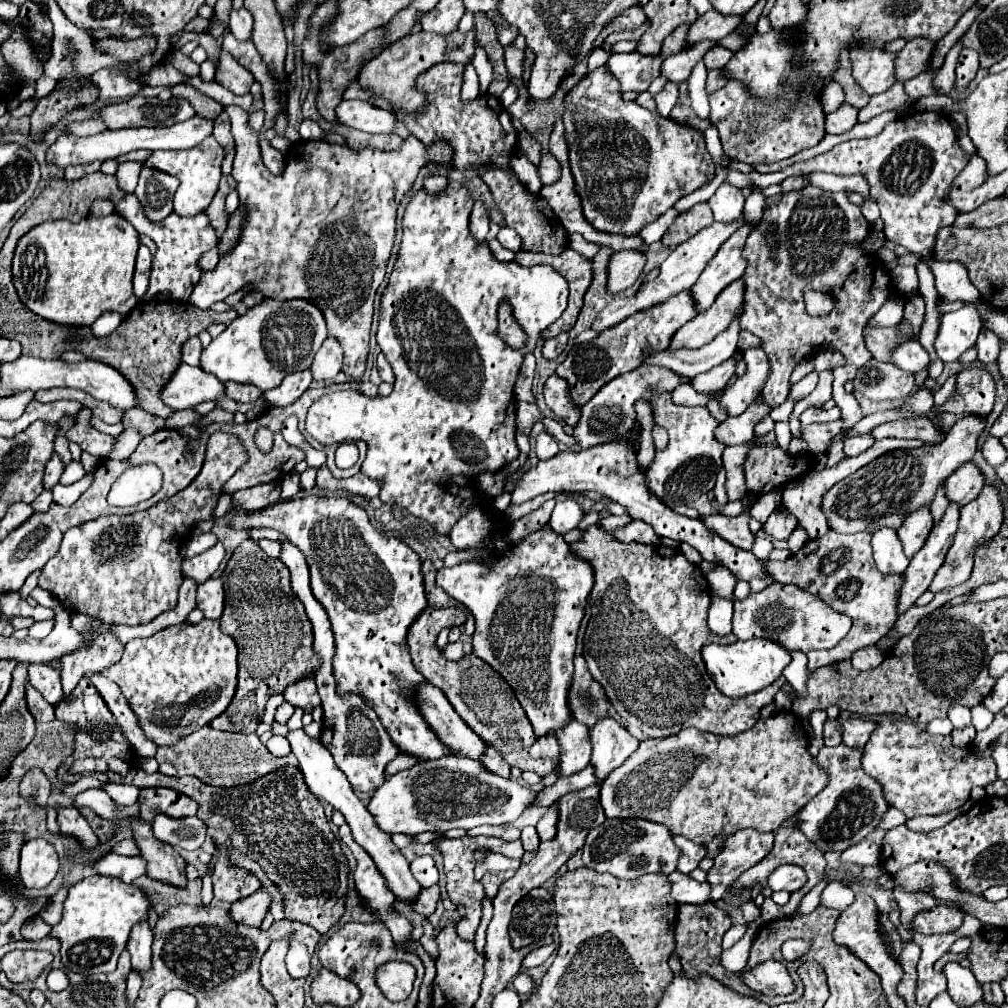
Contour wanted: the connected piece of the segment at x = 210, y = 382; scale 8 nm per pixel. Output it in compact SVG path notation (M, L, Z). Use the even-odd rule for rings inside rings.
M186 363L178 365L160 391L164 405L174 411L190 409L202 401L214 401L216 397L224 397L224 385L216 377L202 373L200 367L190 367Z

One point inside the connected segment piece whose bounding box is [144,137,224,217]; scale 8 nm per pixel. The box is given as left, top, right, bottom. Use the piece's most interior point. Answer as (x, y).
(198, 169)

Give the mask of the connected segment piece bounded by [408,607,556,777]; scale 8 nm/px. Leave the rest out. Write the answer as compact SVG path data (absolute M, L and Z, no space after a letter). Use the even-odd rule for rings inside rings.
M426 607L416 617L414 625L410 625L408 629L408 649L416 669L446 695L456 713L468 723L468 727L474 733L478 733L488 745L494 745L494 749L498 749L498 753L502 753L502 757L510 765L518 767L520 771L534 771L542 777L548 775L550 771L556 769L556 764L550 759L540 759L540 761L530 759L528 749L536 741L536 735L512 687L494 669L490 669L486 661L478 659L476 655L466 655L460 661L448 661L446 657L442 657L436 645L437 635L444 627L460 626L465 621L465 613L460 607L446 607L446 609Z

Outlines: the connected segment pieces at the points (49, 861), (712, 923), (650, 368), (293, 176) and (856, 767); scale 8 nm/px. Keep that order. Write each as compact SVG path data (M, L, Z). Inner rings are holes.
M30 839L20 849L20 881L28 889L46 887L58 873L58 853L46 839Z
M706 903L706 905L680 905L676 929L674 929L676 955L680 957L680 963L682 963L686 977L696 979L704 973L704 975L710 975L712 979L716 979L718 983L722 983L724 987L736 991L736 993L750 995L754 991L750 987L746 987L736 973L730 973L720 965L720 955L723 951L721 947L722 936L730 927L731 920L726 910L718 909L710 903Z
M642 365L636 371L630 373L622 373L616 379L612 379L610 383L604 385L604 389L600 393L596 393L586 407L582 407L582 417L578 421L578 425L574 427L574 439L582 449L590 449L596 445L604 445L604 443L612 443L618 441L620 437L630 439L636 447L640 447L640 423L636 417L636 409L634 403L638 399L650 399L652 391L656 393L672 393L680 383L690 383L692 379L682 377L670 369L658 367L658 365Z
M230 105L226 107L226 113L230 115L230 123L232 123L232 135L236 139L236 157L234 157L234 171L232 171L232 177L236 179L236 191L238 191L238 197L240 197L240 205L244 207L244 219L242 219L242 227L240 227L240 237L238 237L238 243L224 255L220 257L220 263L216 265L214 271L206 271L202 273L198 285L194 287L192 295L190 295L190 303L192 305L198 305L198 309L208 309L212 303L216 301L224 301L230 293L236 293L240 291L244 285L254 285L264 297L270 297L270 299L278 299L278 301L284 301L284 299L306 299L310 301L312 305L316 305L322 315L324 315L324 321L328 325L328 337L334 337L342 351L344 351L344 367L342 367L342 373L346 373L348 377L352 379L360 379L364 369L366 369L366 357L368 357L368 343L370 343L370 327L372 327L372 317L374 317L374 295L376 295L376 289L378 285L382 283L384 279L384 273L386 273L386 263L388 263L388 257L390 257L390 251L392 251L392 245L394 245L394 235L396 235L396 209L398 209L398 203L400 199L404 197L404 193L412 187L415 179L418 175L418 171L430 163L434 165L442 165L442 167L450 167L452 159L454 159L454 149L452 145L446 141L446 139L436 139L430 147L426 147L422 141L418 141L414 135L408 135L404 139L404 143L394 149L394 151L380 151L380 149L360 149L360 151L354 151L350 147L340 147L340 145L332 145L332 143L326 143L326 141L298 141L290 147L288 151L288 161L286 161L286 169L282 175L270 175L270 171L264 167L262 163L262 157L258 153L258 141L256 141L256 131L252 131L248 127L248 115L244 109L236 107L236 105Z
M840 743L836 747L822 747L816 759L822 769L828 771L830 783L796 813L798 827L814 845L818 845L820 851L842 853L844 849L860 843L866 835L874 833L890 805L882 793L882 785L864 773L862 749Z

